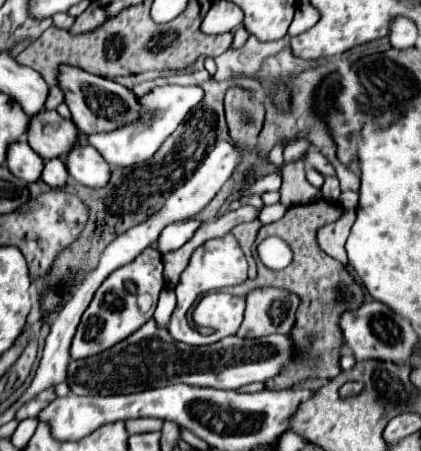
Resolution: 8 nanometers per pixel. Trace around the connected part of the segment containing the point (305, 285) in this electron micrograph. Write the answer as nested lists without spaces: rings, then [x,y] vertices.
[[[316,200],[308,206],[294,206],[290,208],[278,222],[272,224],[264,224],[258,230],[256,242],[268,238],[268,236],[278,236],[282,240],[286,240],[286,244],[294,250],[294,262],[280,270],[268,270],[266,266],[258,264],[258,276],[252,282],[252,288],[256,286],[276,286],[276,288],[284,288],[290,292],[296,292],[302,298],[302,304],[298,308],[298,316],[296,316],[296,324],[292,328],[292,338],[296,340],[306,340],[310,334],[314,334],[314,340],[310,344],[310,350],[304,352],[304,358],[298,360],[296,364],[290,366],[288,372],[278,374],[274,378],[270,378],[268,382],[264,382],[264,386],[268,390],[286,390],[292,388],[294,384],[306,380],[306,378],[328,378],[332,380],[336,374],[340,374],[340,344],[342,344],[342,336],[340,336],[340,328],[336,324],[336,320],[340,318],[340,312],[344,310],[354,310],[364,302],[364,290],[358,282],[354,282],[348,266],[336,264],[336,260],[332,260],[328,254],[324,254],[320,250],[320,246],[316,244],[316,228],[322,228],[324,224],[338,220],[342,214],[342,208],[338,204],[326,202],[326,200]]]

